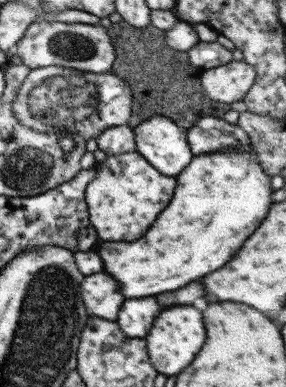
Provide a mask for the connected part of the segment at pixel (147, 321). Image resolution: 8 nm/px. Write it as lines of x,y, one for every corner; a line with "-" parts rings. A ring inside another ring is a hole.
156,297
128,299
126,307
122,305
122,311
119,311
116,322
128,337
142,338
148,335
158,313
160,305

